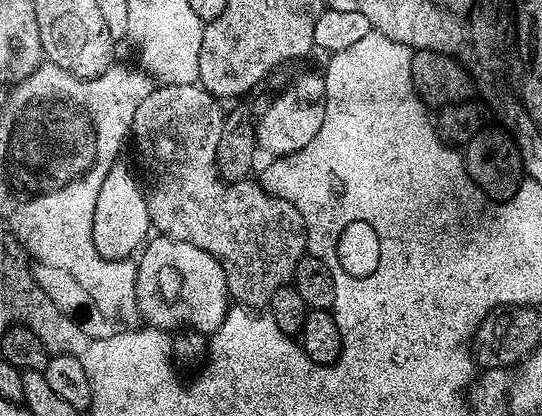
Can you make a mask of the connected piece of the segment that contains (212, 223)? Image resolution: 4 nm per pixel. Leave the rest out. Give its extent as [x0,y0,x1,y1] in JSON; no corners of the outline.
[130,84,309,309]

